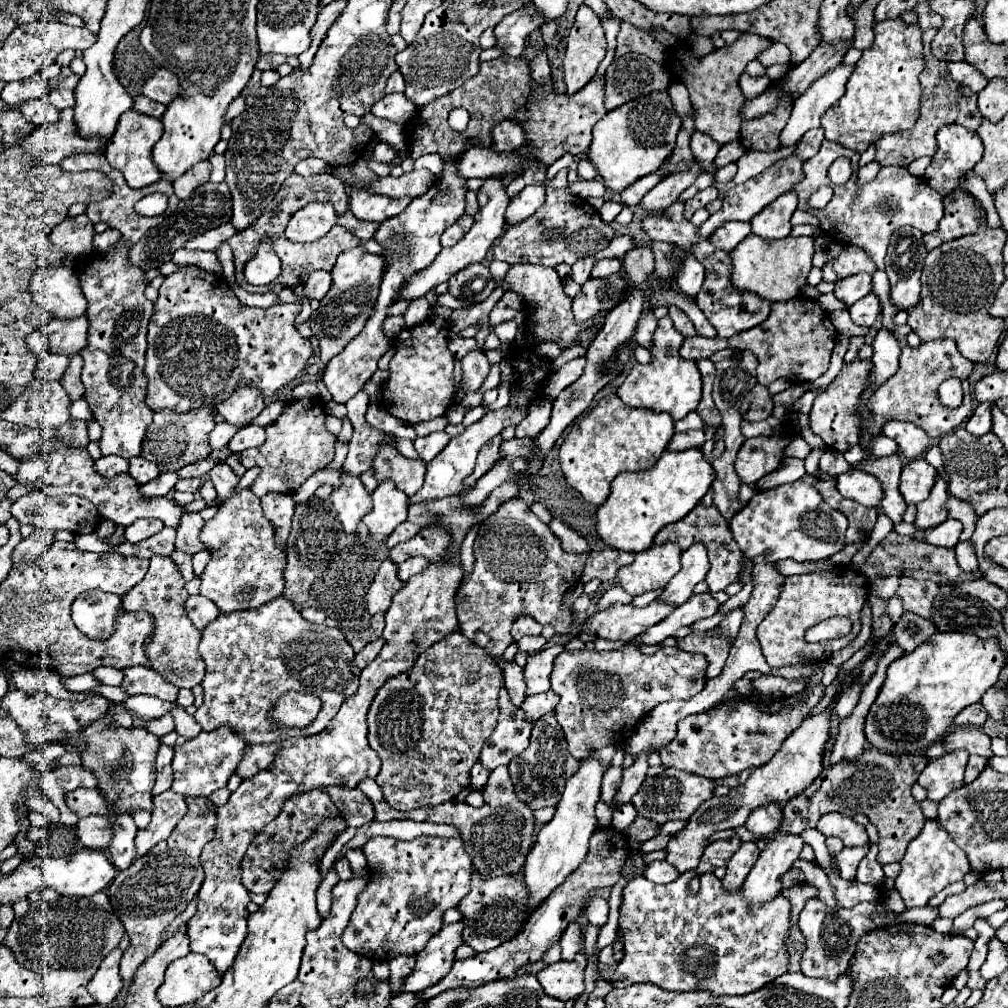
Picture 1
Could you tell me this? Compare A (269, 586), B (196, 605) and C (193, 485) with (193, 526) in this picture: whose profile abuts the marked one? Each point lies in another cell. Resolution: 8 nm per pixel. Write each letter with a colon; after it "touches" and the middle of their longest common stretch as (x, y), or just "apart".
A: touches (200, 538)
B: apart
C: apart

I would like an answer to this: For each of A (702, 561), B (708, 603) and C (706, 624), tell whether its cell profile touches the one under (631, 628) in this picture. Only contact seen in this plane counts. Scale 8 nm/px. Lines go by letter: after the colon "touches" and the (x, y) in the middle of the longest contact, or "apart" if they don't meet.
A: touches (666, 602)
B: touches (653, 625)
C: apart

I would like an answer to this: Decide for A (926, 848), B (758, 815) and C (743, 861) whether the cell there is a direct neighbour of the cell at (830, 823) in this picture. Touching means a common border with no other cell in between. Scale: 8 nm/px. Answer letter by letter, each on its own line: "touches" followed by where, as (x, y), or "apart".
A: apart
B: apart
C: apart

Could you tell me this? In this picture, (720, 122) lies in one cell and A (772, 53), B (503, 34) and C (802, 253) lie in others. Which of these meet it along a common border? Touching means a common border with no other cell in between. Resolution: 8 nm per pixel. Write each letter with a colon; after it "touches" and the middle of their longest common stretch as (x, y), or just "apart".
A: touches (764, 49)
B: apart
C: apart

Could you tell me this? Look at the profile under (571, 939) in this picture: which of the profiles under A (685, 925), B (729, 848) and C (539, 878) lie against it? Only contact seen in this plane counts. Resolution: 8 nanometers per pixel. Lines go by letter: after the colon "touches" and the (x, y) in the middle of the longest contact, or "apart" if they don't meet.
A: apart
B: apart
C: apart

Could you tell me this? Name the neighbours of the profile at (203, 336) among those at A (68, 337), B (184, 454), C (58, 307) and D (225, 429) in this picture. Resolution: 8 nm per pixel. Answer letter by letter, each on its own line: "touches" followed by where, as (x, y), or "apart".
A: apart
B: touches (185, 411)
C: apart
D: apart

